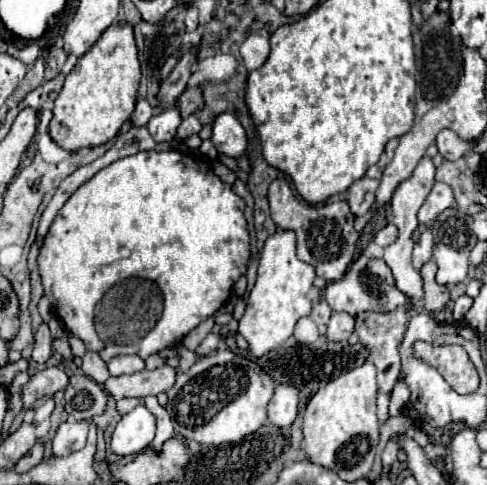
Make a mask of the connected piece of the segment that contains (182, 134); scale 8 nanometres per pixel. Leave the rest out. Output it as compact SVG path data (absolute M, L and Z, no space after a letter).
M191 114L191 116L187 116L187 118L181 122L181 126L177 128L177 138L179 138L179 140L185 140L185 138L197 134L199 130L201 130L201 122L197 120L195 114Z

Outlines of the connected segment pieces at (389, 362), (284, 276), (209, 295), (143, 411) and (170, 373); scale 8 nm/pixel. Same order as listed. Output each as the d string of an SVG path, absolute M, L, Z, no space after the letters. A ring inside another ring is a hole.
M403 306L391 310L391 312L363 312L355 318L355 332L359 336L359 342L369 350L369 360L377 368L377 380L379 390L385 394L391 394L399 372L401 372L401 356L399 356L399 344L407 330L407 310Z
M277 230L265 240L257 268L257 282L249 292L247 308L239 320L239 334L247 340L251 354L263 356L269 350L279 348L293 334L297 320L309 316L311 300L307 298L307 292L311 290L313 280L315 268L295 256L295 232Z
M149 150L149 152L137 152L133 156L121 158L105 166L103 170L99 170L83 186L79 186L55 216L49 228L49 234L45 238L45 244L39 252L39 274L43 280L45 296L51 300L59 322L73 336L81 338L87 350L97 352L105 362L109 362L113 356L119 356L119 354L137 354L145 360L147 356L157 354L165 350L169 344L173 344L175 340L181 340L183 336L187 336L195 326L199 326L203 320L213 316L229 300L233 284L241 274L247 272L247 260L251 256L244 208L245 202L233 191L232 186L221 182L211 170L211 166L207 164L207 160L195 154L183 154L181 150L169 150L169 152ZM221 232L225 234L225 240L217 238Z
M137 406L133 412L125 414L115 426L109 450L115 456L139 454L151 444L153 436L155 436L155 416L145 406Z
M161 366L153 372L141 370L129 376L109 376L103 384L105 392L115 400L121 398L147 398L157 396L159 392L167 392L175 384L175 368Z

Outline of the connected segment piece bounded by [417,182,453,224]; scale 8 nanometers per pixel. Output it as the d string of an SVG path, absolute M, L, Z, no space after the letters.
M435 182L433 190L429 192L427 200L423 202L423 206L417 212L417 218L421 224L429 224L433 222L445 208L449 208L453 202L453 192L451 186L447 186L445 182Z

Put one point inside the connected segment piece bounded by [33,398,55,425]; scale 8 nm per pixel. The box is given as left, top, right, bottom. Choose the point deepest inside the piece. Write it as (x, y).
(43, 413)

